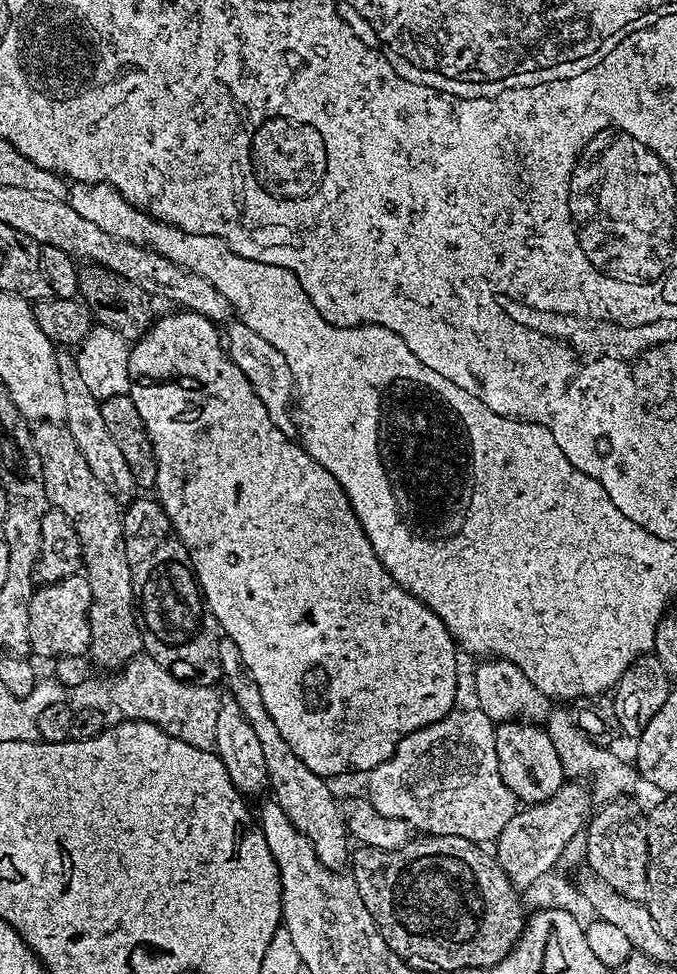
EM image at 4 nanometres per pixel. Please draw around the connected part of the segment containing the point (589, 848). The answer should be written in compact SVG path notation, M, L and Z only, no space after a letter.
M617 798L607 801L600 809L591 813L586 824L586 835L584 850L588 854L588 864L591 875L602 878L610 890L616 890L630 900L639 902L647 901L648 895L648 829L646 827L646 816L632 798Z

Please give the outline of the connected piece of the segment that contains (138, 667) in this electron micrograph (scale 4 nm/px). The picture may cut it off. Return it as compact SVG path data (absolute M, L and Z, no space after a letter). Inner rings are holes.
M141 654L115 675L112 704L129 720L145 720L166 734L176 736L190 746L211 749L215 745L215 715L208 709L213 689L200 682L180 680L170 668L163 668L147 654Z

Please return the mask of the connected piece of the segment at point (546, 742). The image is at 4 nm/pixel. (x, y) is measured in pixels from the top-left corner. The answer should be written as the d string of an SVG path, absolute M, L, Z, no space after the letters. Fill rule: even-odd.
M508 720L496 725L496 757L502 782L506 782L517 801L525 805L546 802L566 783L558 750L554 750L554 742L550 742L547 731L539 723Z

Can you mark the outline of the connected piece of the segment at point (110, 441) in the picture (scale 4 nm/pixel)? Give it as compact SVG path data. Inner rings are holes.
M60 350L56 353L58 362L58 372L62 382L62 394L66 398L66 414L62 421L64 427L70 430L70 438L78 442L78 450L82 450L82 458L86 458L86 466L94 470L94 478L102 482L117 498L123 496L131 497L132 491L137 491L138 485L130 466L126 466L126 458L122 450L118 450L118 445L114 443L114 437L110 435L110 430L106 430L106 421L102 419L100 400L92 392L86 382L82 382L80 371L76 365L75 355L68 350Z

